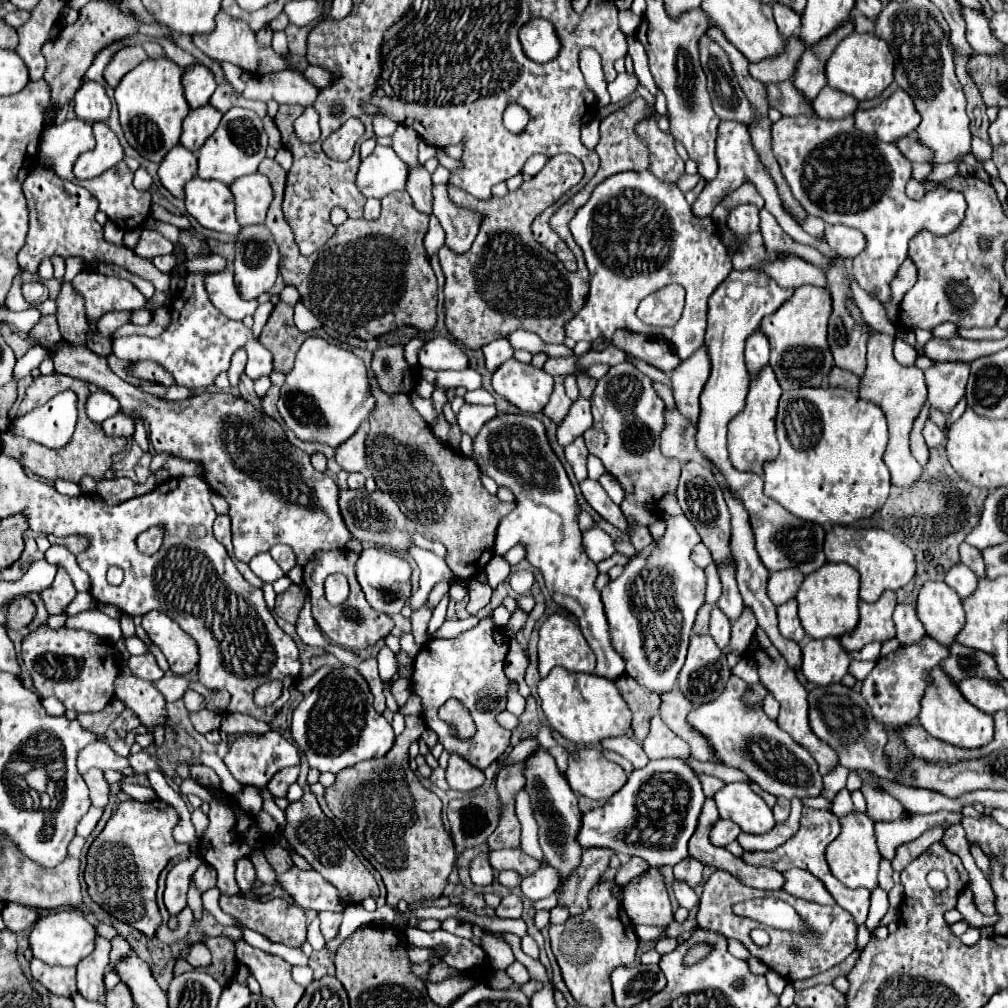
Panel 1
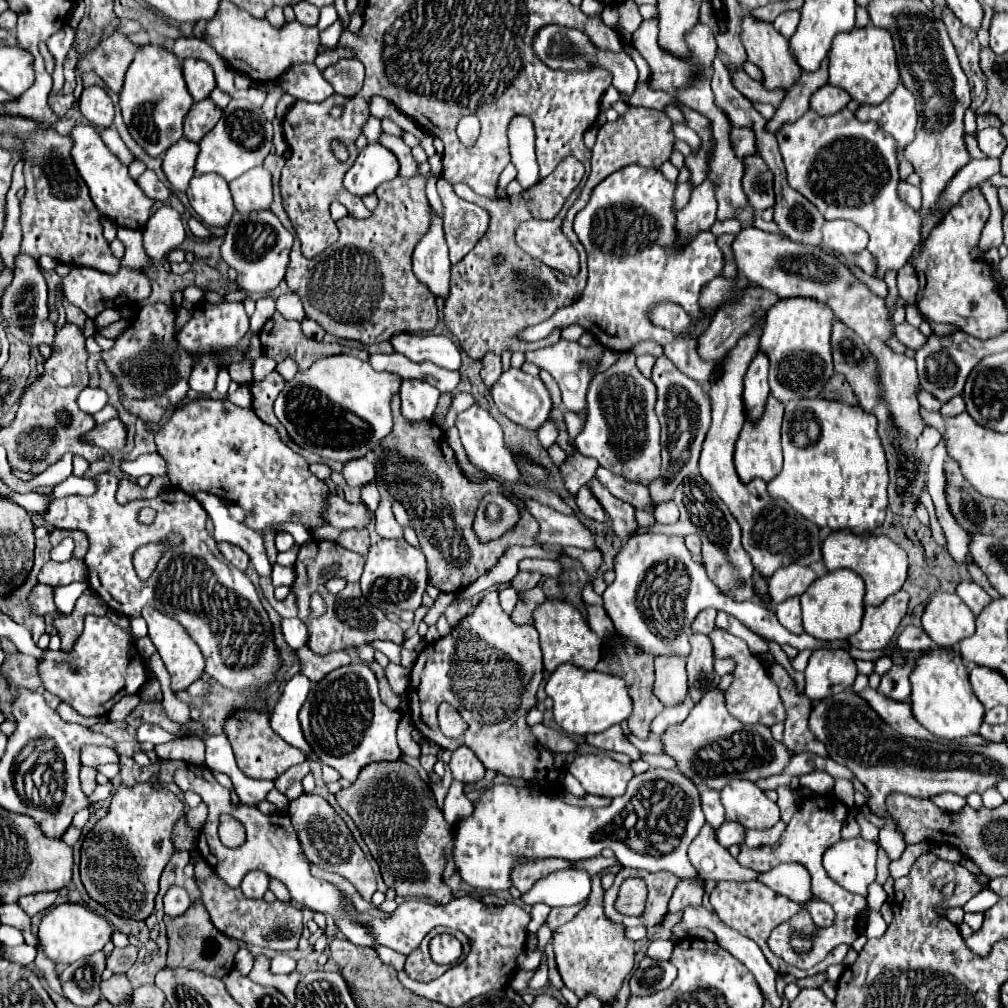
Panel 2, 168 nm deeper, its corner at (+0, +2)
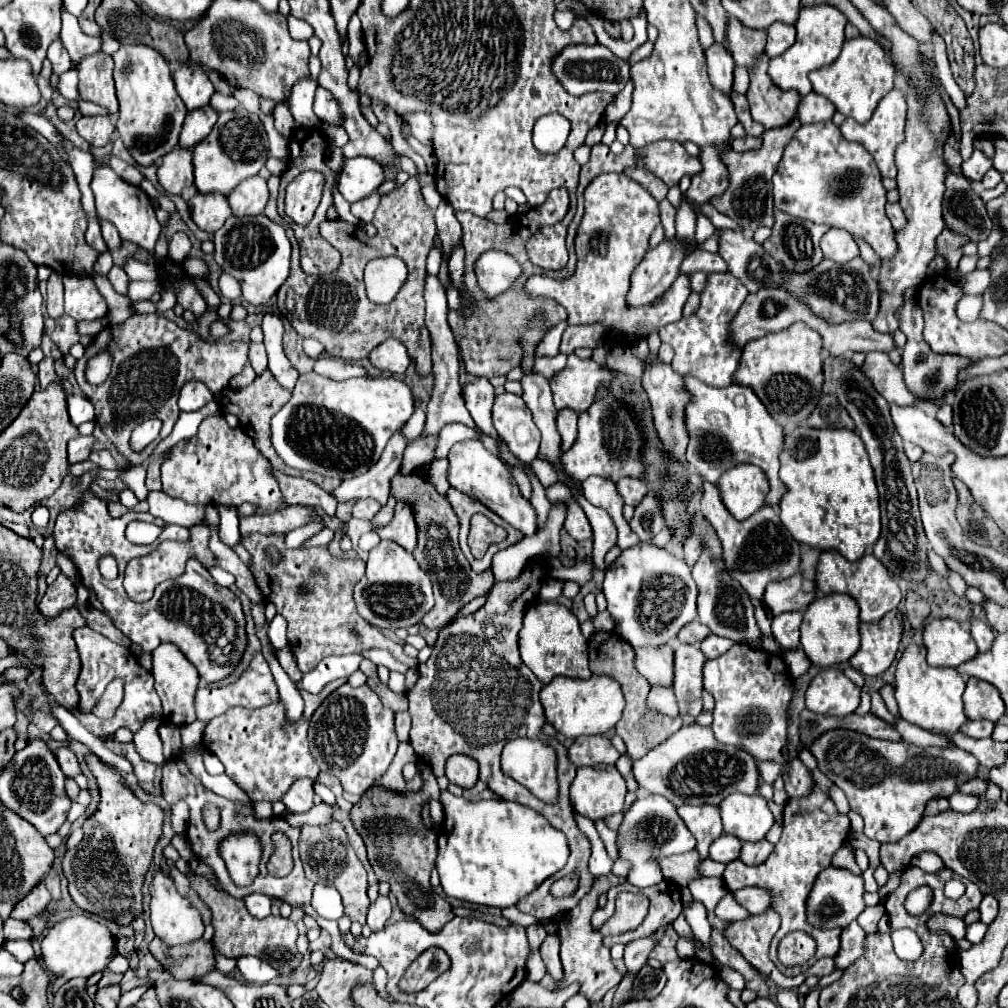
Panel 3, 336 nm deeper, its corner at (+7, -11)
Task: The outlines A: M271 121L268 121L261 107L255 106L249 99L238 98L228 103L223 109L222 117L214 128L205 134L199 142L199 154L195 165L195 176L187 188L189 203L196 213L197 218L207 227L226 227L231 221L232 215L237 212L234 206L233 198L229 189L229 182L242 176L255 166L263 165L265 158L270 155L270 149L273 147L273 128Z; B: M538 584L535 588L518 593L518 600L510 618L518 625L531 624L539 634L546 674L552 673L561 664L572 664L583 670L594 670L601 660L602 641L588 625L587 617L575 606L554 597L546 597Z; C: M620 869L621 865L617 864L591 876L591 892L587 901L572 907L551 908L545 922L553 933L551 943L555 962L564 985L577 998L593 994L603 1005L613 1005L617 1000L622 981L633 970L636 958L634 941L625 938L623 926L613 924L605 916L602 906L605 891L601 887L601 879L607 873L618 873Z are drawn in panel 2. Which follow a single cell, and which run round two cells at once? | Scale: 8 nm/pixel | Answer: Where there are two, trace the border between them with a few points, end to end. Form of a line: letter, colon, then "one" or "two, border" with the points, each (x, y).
A: two, border (195, 173), (214, 172), (221, 175), (228, 182)
B: two, border (546, 597), (532, 612), (533, 624)
C: two, border (585, 903), (566, 923), (560, 925), (552, 932)

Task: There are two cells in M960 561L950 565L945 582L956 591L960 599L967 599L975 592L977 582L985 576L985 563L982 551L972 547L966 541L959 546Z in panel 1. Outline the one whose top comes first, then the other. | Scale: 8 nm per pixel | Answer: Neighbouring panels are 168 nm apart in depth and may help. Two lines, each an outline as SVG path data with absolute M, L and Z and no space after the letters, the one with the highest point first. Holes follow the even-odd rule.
M963 541L959 546L959 557L961 563L970 568L976 574L976 577L985 576L985 563L981 550Z
M958 561L950 565L946 572L945 582L948 583L948 587L956 591L960 599L967 599L967 596L975 592L979 579L970 568Z

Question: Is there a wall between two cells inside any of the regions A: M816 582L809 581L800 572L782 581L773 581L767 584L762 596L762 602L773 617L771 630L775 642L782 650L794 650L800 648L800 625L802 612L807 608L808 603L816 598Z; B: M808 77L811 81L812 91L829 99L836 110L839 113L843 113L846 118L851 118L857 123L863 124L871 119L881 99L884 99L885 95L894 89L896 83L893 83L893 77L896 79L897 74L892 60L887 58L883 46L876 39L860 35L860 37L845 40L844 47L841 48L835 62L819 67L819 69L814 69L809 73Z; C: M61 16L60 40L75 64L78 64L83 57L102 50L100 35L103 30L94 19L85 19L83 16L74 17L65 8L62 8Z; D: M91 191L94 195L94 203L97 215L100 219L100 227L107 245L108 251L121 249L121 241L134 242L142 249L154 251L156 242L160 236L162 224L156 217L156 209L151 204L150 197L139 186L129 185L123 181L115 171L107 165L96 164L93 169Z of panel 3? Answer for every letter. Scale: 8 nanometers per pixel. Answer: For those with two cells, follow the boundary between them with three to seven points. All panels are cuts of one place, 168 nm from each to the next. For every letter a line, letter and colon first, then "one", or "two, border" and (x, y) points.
A: two, border (801, 612), (781, 612), (773, 617)
B: one
C: two, border (77, 17), (76, 20), (79, 27), (84, 33), (99, 37)
D: two, border (100, 220), (105, 219), (111, 223), (122, 240)

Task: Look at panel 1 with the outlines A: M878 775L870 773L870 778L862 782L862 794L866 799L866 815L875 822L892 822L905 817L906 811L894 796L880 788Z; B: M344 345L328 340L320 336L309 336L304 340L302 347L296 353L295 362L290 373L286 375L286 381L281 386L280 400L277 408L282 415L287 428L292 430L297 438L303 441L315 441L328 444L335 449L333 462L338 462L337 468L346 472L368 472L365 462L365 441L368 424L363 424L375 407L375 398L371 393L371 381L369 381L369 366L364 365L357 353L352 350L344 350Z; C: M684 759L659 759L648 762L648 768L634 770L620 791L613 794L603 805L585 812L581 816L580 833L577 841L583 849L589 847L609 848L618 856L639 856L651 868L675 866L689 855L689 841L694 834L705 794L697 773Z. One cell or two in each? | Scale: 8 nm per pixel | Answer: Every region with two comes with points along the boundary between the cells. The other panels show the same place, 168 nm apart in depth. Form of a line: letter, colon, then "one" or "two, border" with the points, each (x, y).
A: one
B: two, border (362, 424), (353, 434), (334, 448)
C: one

